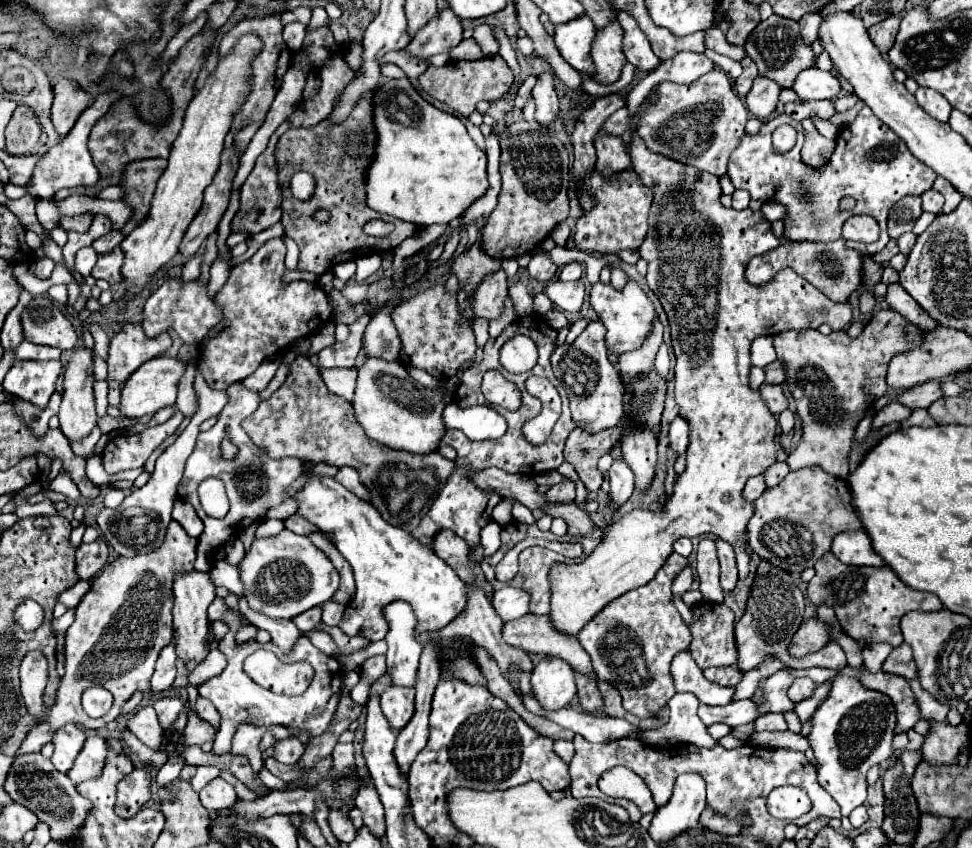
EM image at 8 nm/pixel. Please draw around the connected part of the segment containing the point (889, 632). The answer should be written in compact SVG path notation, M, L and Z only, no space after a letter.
M832 552L824 554L816 564L816 576L808 584L808 598L814 606L826 602L834 608L838 620L842 622L844 632L864 644L872 642L886 642L890 646L902 644L900 620L904 614L912 610L922 612L938 612L942 610L942 602L938 596L930 592L918 592L898 578L890 566L872 568L872 566L850 566L842 564Z

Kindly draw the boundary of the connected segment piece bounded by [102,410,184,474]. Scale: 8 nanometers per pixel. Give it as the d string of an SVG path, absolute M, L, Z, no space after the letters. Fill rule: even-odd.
M180 410L174 412L174 416L158 426L146 428L142 434L126 436L118 434L112 440L108 440L104 452L102 452L102 466L108 474L118 474L132 468L142 468L148 456L168 438L176 432L176 428L182 424L184 414Z

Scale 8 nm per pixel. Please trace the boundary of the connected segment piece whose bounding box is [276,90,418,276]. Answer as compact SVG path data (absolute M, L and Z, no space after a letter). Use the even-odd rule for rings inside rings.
M374 90L366 92L350 116L340 124L332 122L332 118L326 118L312 128L290 130L278 142L276 156L280 164L280 186L284 194L280 222L284 224L286 236L290 236L300 248L298 270L308 270L320 276L340 262L356 260L372 252L390 252L418 230L416 224L406 224L398 218L374 212L366 204L366 168L370 166L370 160L374 160L374 144L378 142L378 136L374 132L372 98ZM296 170L306 170L316 178L316 192L310 200L302 202L290 192L290 178ZM318 208L330 210L328 222L316 222L312 218ZM372 218L384 218L386 222L392 222L396 226L394 232L384 238L364 234L362 226Z

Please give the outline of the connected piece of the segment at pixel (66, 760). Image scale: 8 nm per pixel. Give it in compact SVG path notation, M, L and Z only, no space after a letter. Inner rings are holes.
M66 724L54 734L52 744L56 750L52 756L52 764L56 766L58 772L66 774L72 768L84 742L86 742L86 734L76 724Z

